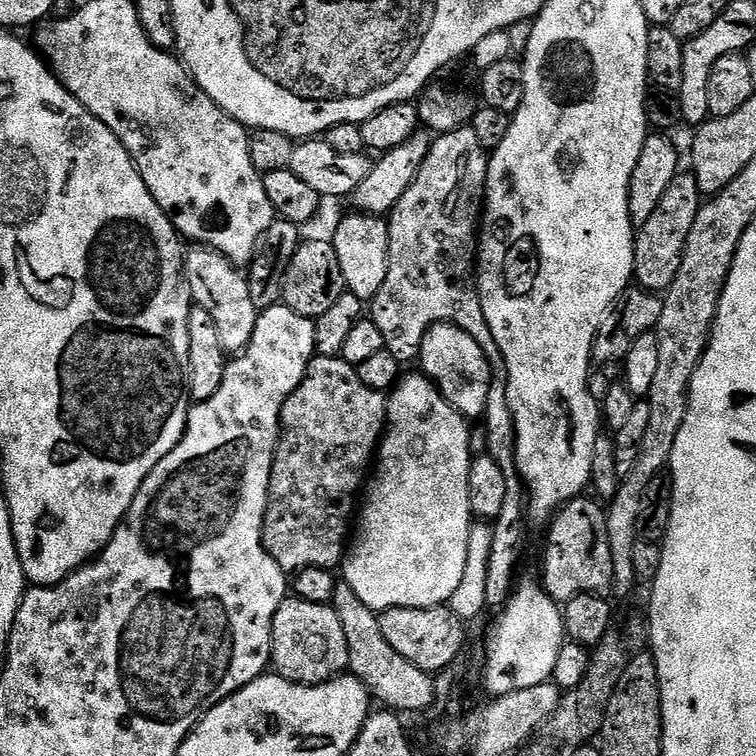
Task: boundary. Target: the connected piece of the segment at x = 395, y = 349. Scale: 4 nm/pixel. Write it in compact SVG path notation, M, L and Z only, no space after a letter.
M465 126L454 130L453 132L445 132L437 135L433 139L430 150L426 154L426 158L422 162L422 166L418 170L418 174L414 178L414 182L410 182L410 186L406 190L406 194L402 194L402 198L398 198L398 202L392 207L390 215L387 217L388 221L388 269L386 270L386 282L382 282L382 290L378 290L378 294L370 302L370 318L378 326L378 334L382 334L384 339L384 351L394 354L394 358L401 366L408 366L408 363L415 361L420 354L420 343L426 334L426 330L430 330L430 326L435 324L453 324L462 330L466 330L466 334L470 334L470 338L474 338L478 342L478 346L482 346L482 354L486 354L486 362L492 371L492 395L490 397L490 416L492 412L492 448L490 448L490 455L494 458L494 462L498 462L498 466L502 466L502 470L506 474L508 481L506 482L506 499L502 506L502 514L498 514L494 523L491 525L492 542L490 544L490 566L486 566L486 598L485 605L496 606L503 605L504 601L512 594L514 581L517 579L516 567L520 564L520 547L524 544L524 524L526 520L526 493L524 485L517 479L518 473L516 471L516 431L514 430L514 422L510 414L510 406L506 398L506 362L500 357L498 346L494 342L494 334L490 334L490 326L486 326L486 314L482 314L482 302L480 301L480 293L478 291L478 229L482 219L482 209L484 206L484 187L486 186L486 178L488 177L488 161L490 159L489 153L482 146L482 142L478 142L478 138L474 134L471 126Z

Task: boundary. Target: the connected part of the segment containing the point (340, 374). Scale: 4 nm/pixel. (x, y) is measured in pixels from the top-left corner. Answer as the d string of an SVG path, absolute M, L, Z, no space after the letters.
M339 356L312 357L298 390L294 390L282 406L280 436L276 439L264 515L264 549L284 573L295 574L307 568L336 570L341 567L350 540L348 527L351 524L353 527L358 497L373 467L387 419L387 395L370 390L370 386L362 386L362 378L358 378L353 365Z

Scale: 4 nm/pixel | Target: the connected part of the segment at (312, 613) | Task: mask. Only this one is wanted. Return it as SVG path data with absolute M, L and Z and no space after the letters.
M285 598L274 614L270 664L275 675L295 684L325 684L347 673L346 630L342 630L342 622L338 622L332 605Z

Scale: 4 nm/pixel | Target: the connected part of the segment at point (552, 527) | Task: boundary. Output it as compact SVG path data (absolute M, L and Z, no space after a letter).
M584 499L569 500L546 528L548 541L544 544L542 583L548 597L557 602L567 602L578 595L604 596L613 591L614 562L608 541L608 518L595 499Z

